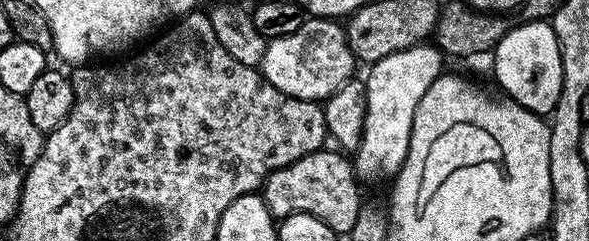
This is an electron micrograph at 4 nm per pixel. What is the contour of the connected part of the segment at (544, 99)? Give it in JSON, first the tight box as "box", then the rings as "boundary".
{"box":[493,20,563,115],"boundary":[[[546,20],[523,21],[519,26],[508,28],[493,50],[495,77],[506,96],[514,104],[540,115],[554,114],[555,104],[563,90],[561,51],[555,28]]]}

